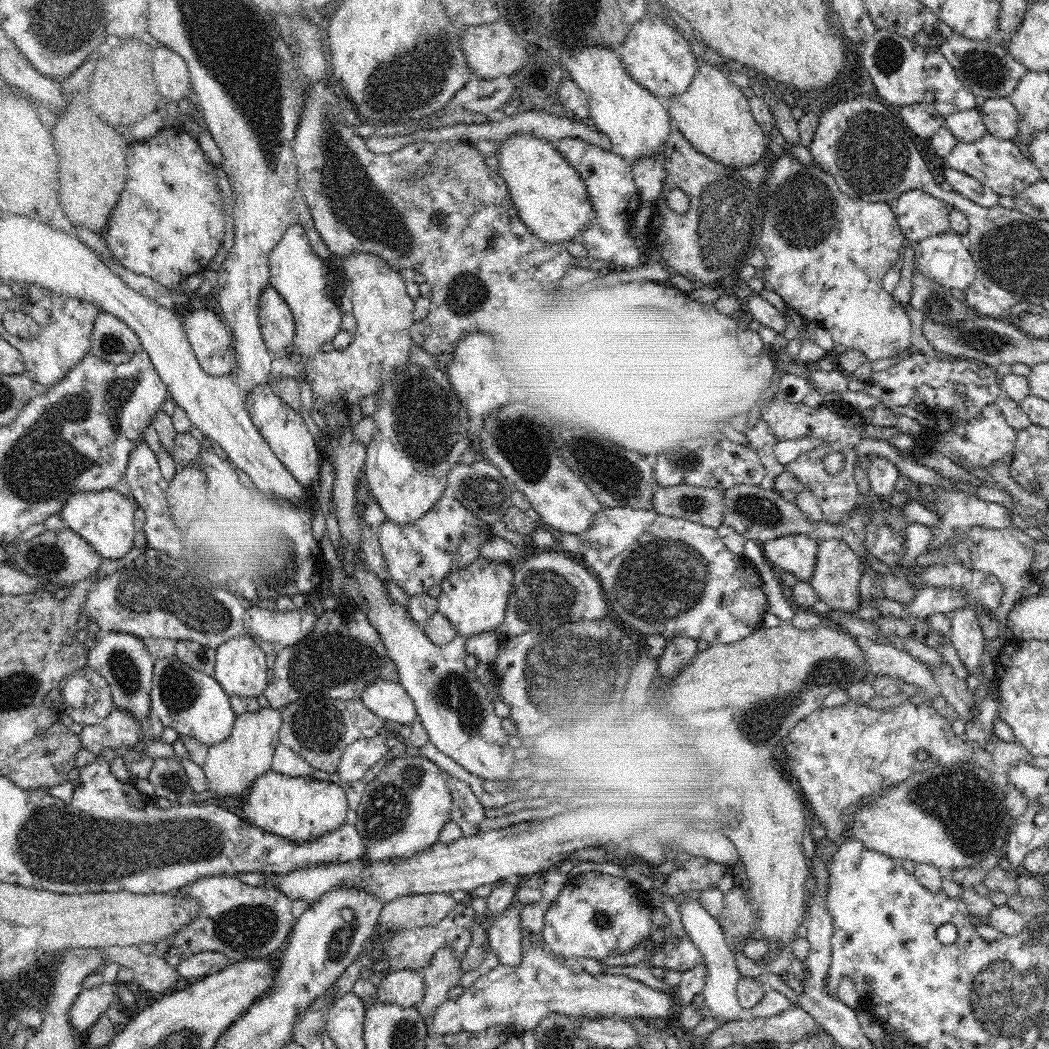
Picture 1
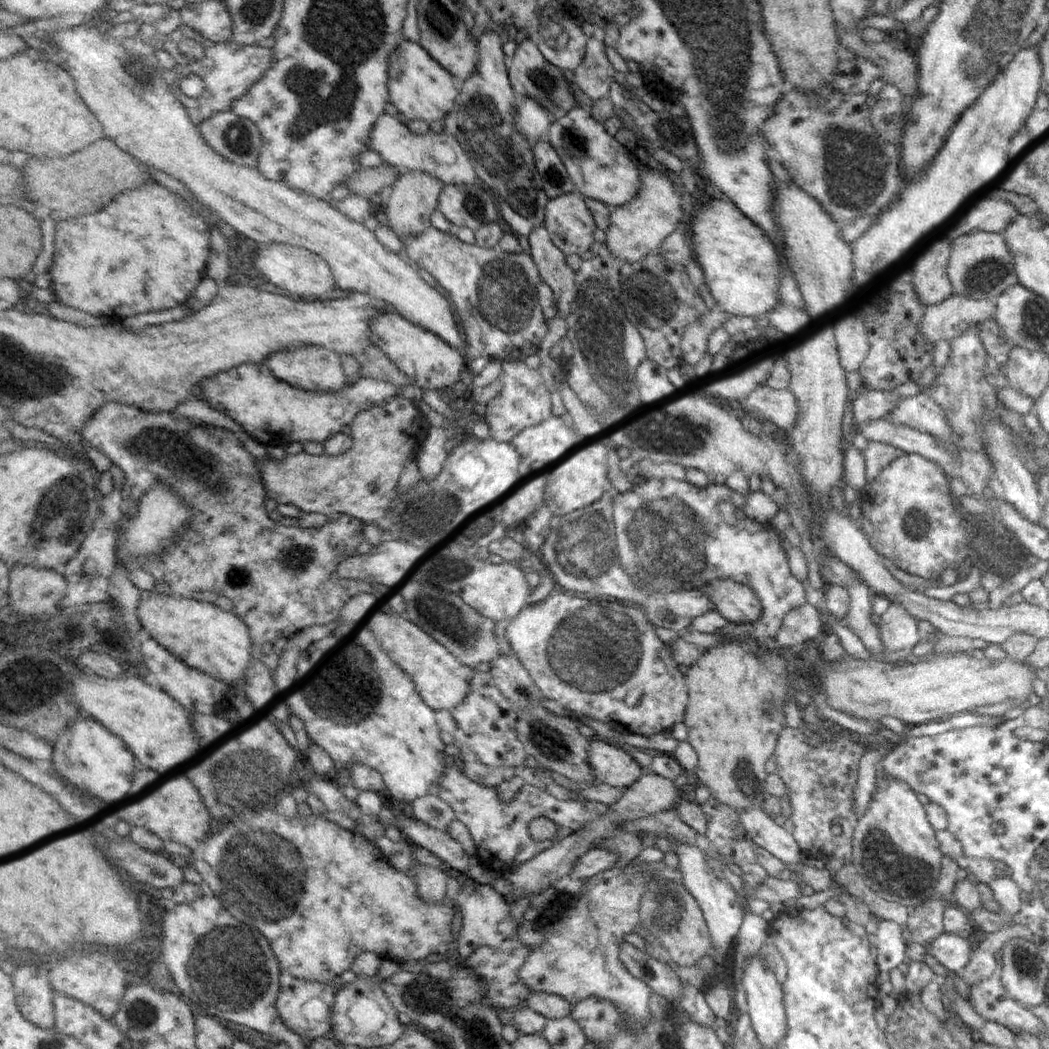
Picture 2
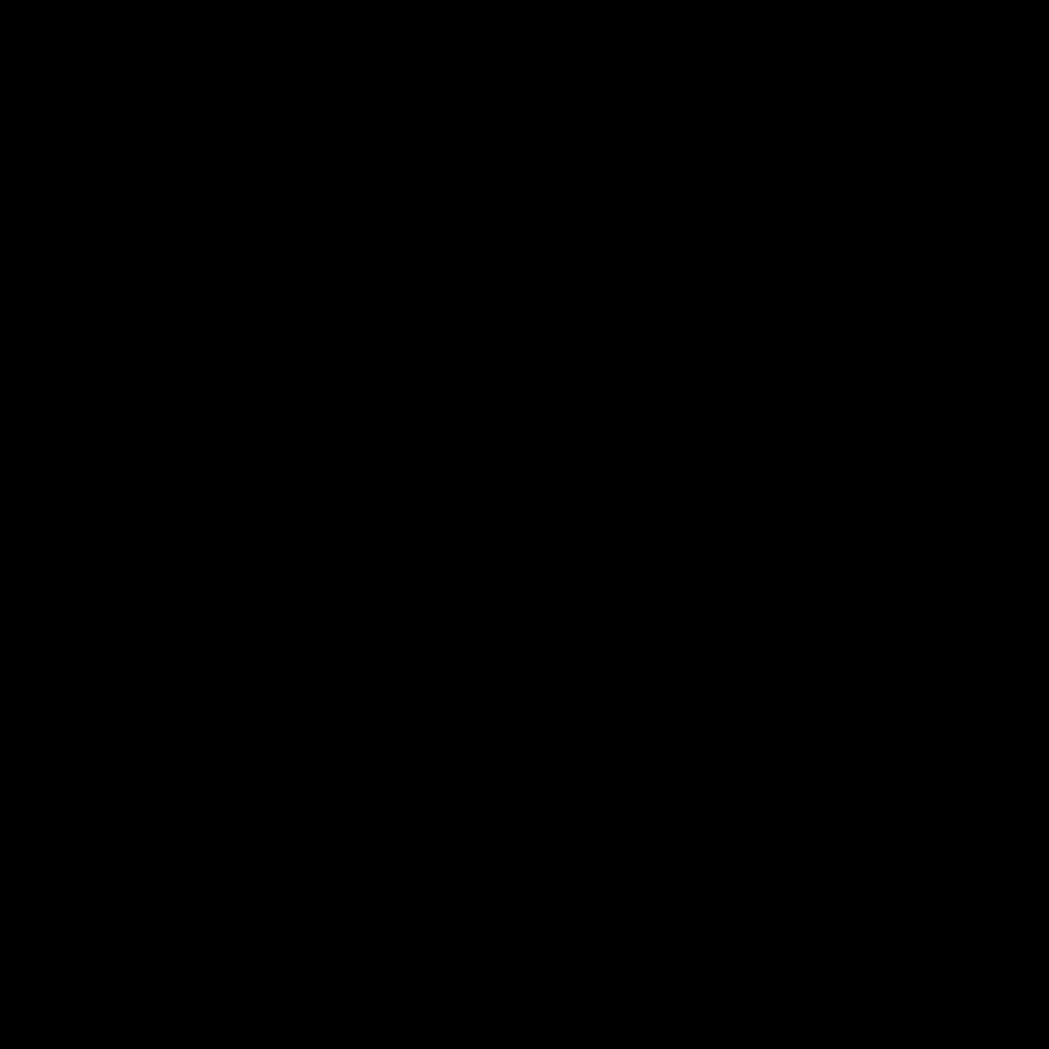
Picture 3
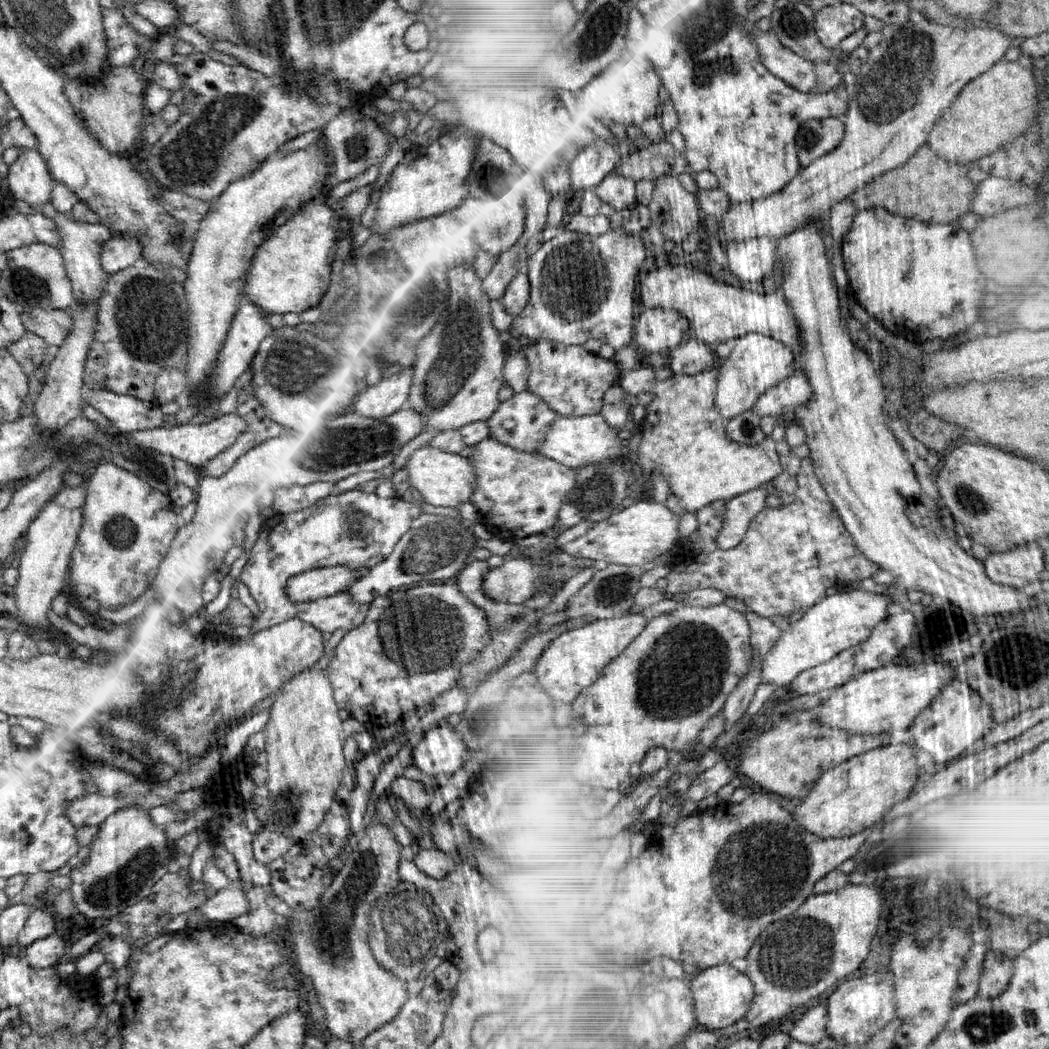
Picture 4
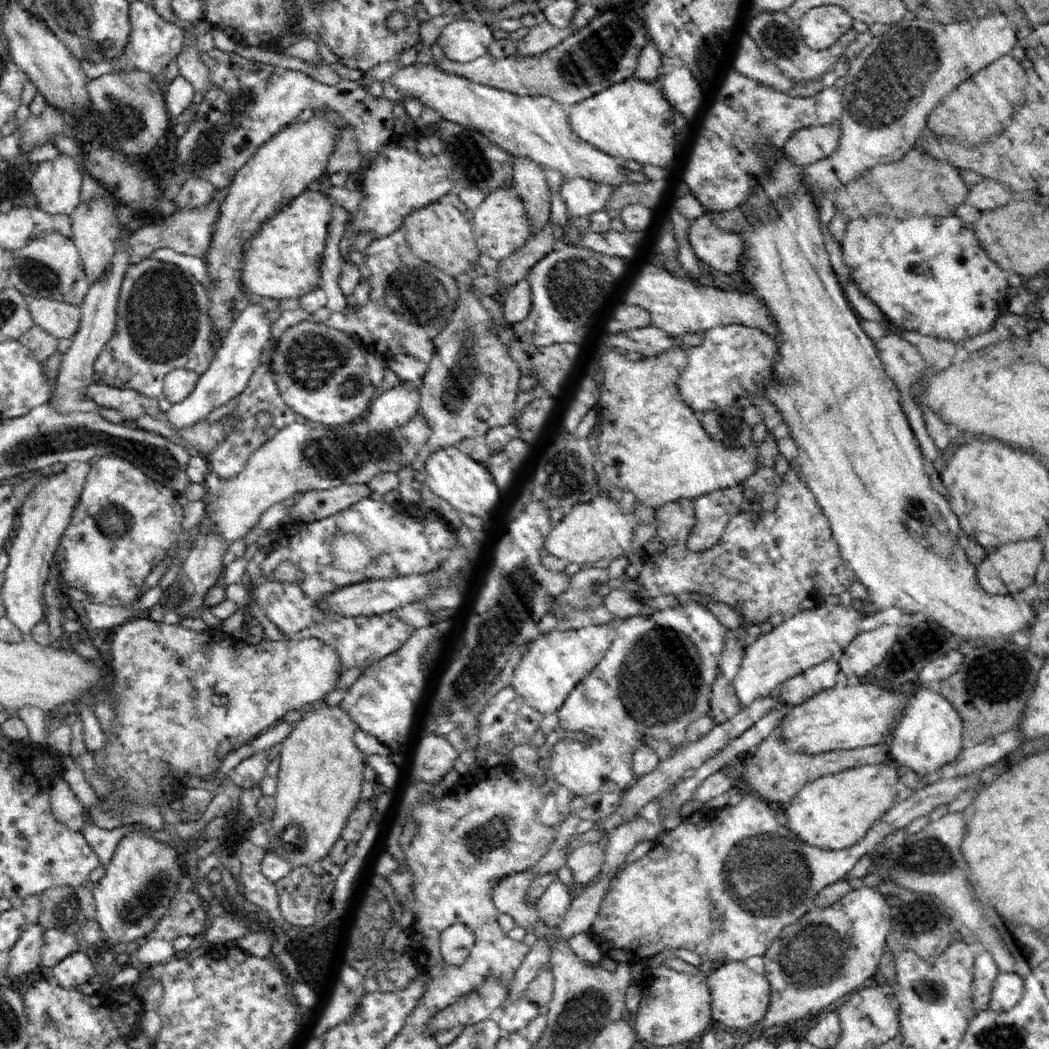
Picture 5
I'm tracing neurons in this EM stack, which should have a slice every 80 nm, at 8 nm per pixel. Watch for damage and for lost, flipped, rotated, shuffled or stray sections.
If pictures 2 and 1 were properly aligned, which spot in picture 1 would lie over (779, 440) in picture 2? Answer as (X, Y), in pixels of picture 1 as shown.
(502, 817)

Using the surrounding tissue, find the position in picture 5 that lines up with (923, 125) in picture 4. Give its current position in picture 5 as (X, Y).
(920, 125)

